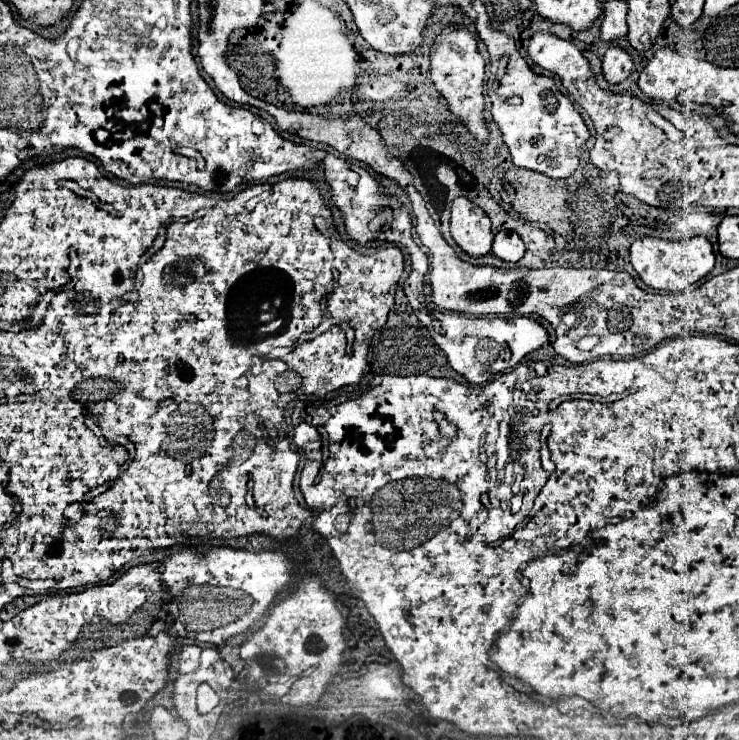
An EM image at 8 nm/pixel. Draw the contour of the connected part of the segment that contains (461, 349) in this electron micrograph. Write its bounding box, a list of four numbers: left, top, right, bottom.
[432,312,548,384]

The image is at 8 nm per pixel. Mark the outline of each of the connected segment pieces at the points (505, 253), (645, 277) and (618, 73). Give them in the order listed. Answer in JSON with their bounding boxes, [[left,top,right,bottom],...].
[[492,230,524,262],[630,236,714,292],[602,44,632,82]]

